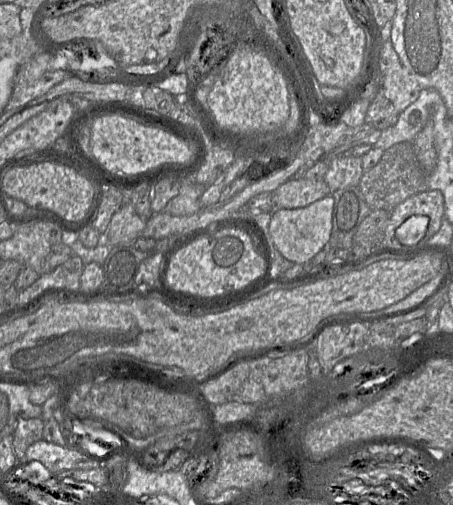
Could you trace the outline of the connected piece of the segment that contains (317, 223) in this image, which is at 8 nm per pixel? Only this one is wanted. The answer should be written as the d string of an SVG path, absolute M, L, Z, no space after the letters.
M331 194L302 208L276 208L272 212L269 232L278 255L294 263L310 261L329 242L332 232L334 198Z

